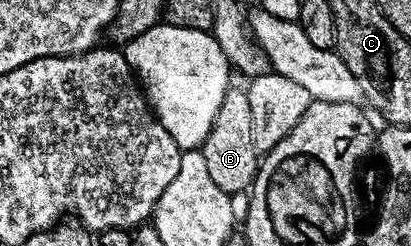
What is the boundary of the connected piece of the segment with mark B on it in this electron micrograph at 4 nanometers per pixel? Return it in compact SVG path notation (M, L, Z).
M231 86L224 94L224 100L220 102L220 110L212 122L212 130L208 130L208 138L203 142L200 151L204 154L204 163L208 165L208 174L220 190L237 194L245 193L254 182L254 176L258 172L260 153L252 142L252 110L248 110L248 94L241 87Z

